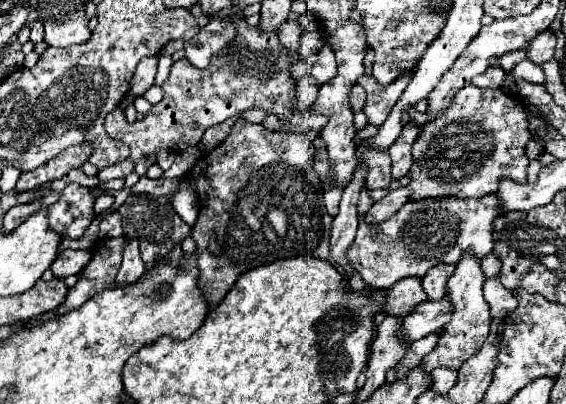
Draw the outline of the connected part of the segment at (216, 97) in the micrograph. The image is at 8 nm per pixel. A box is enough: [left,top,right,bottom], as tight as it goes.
[105,16,325,176]

